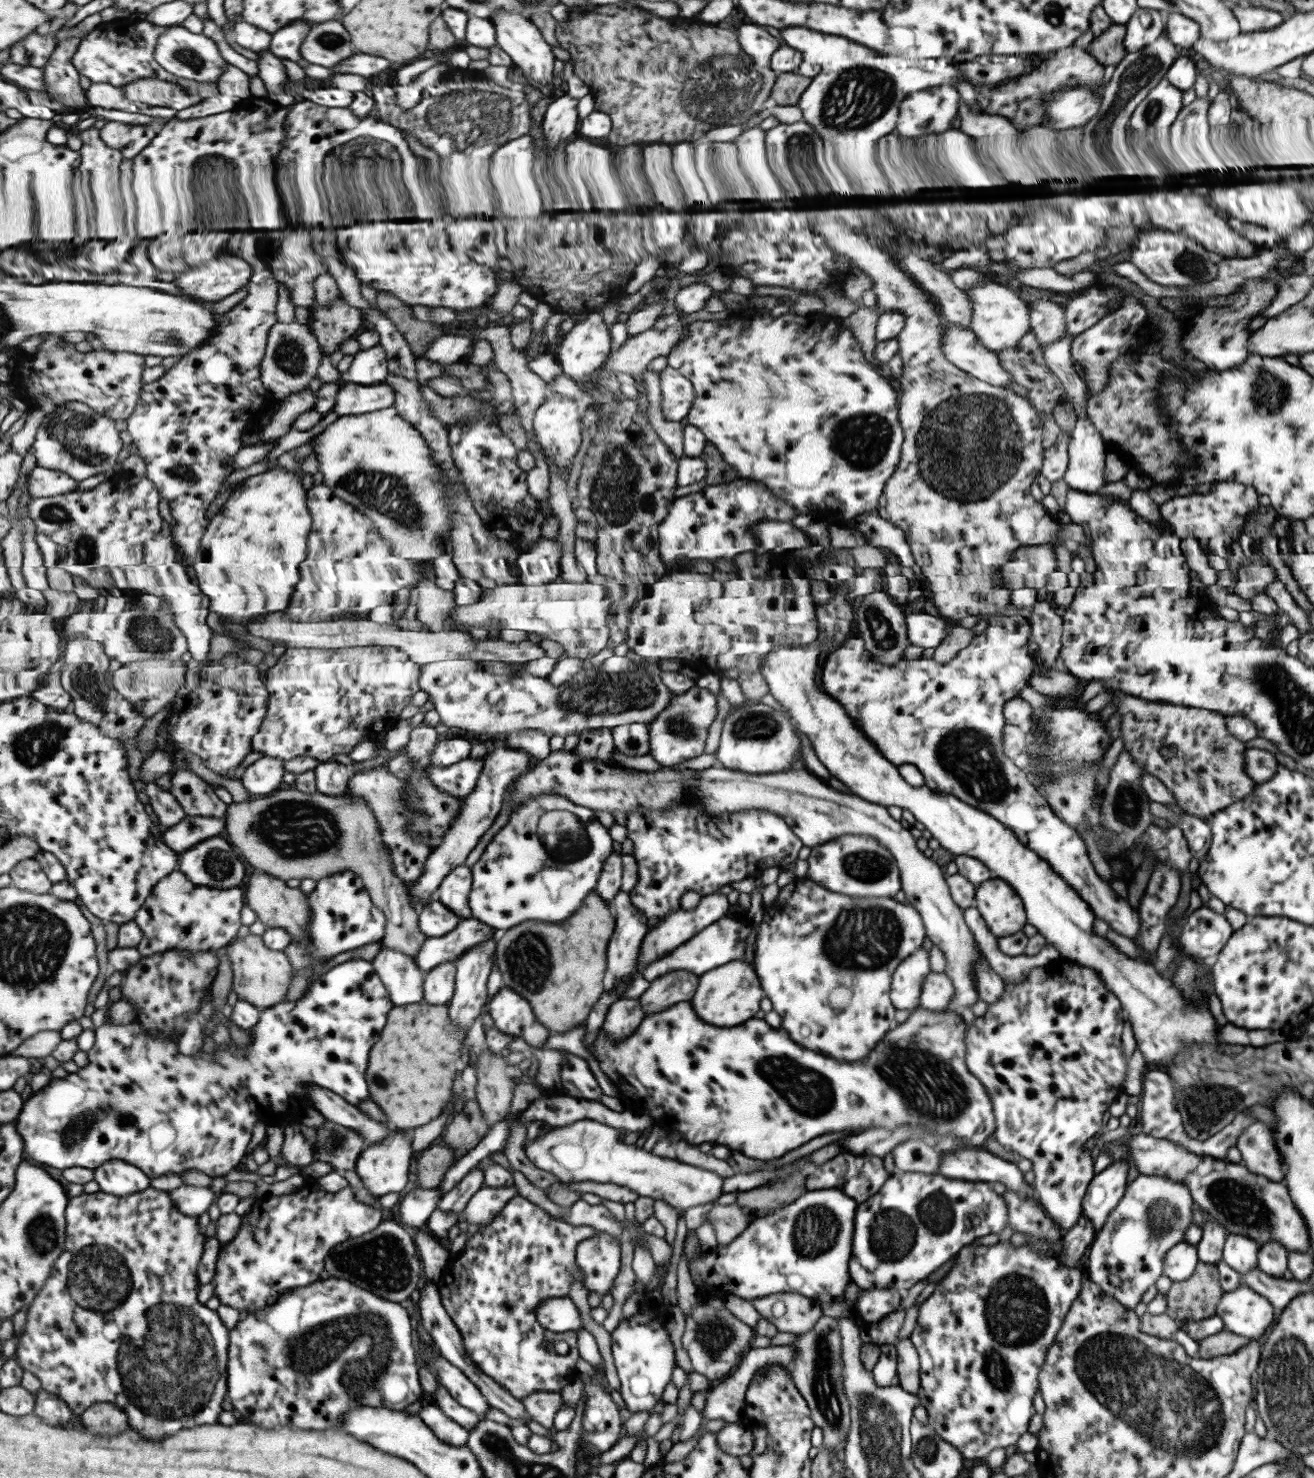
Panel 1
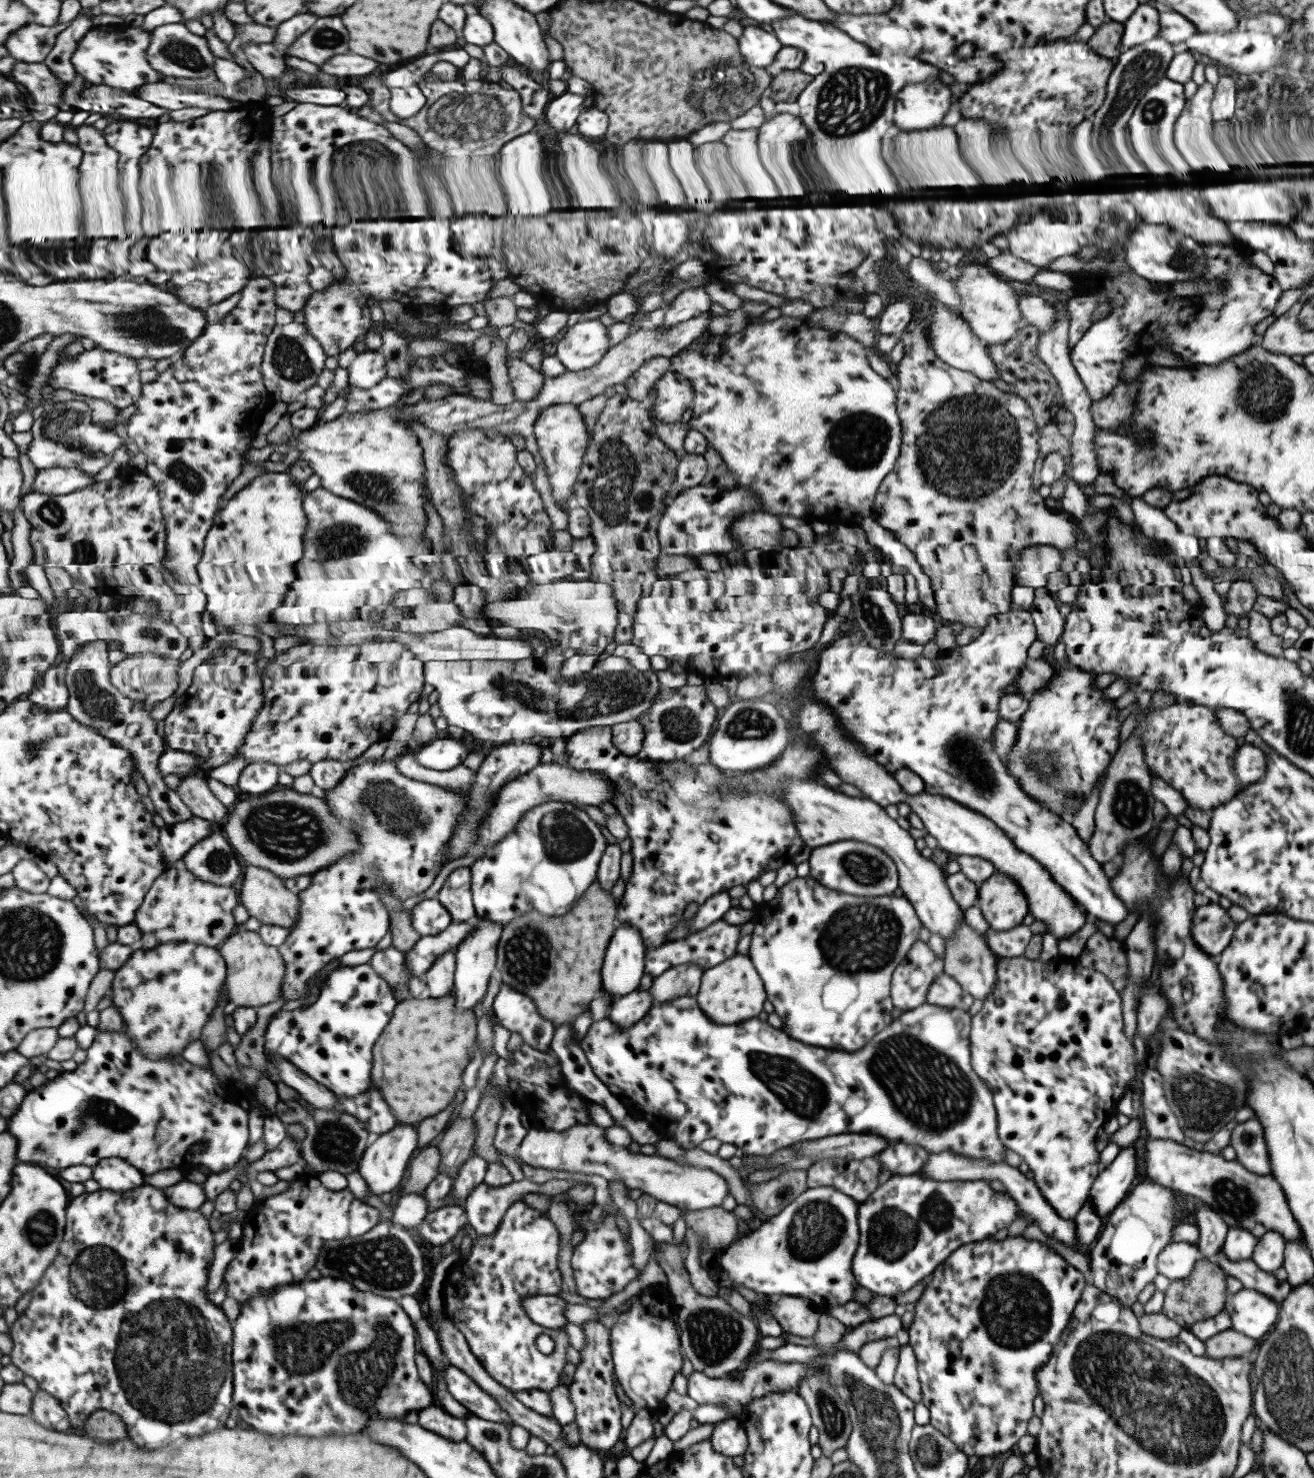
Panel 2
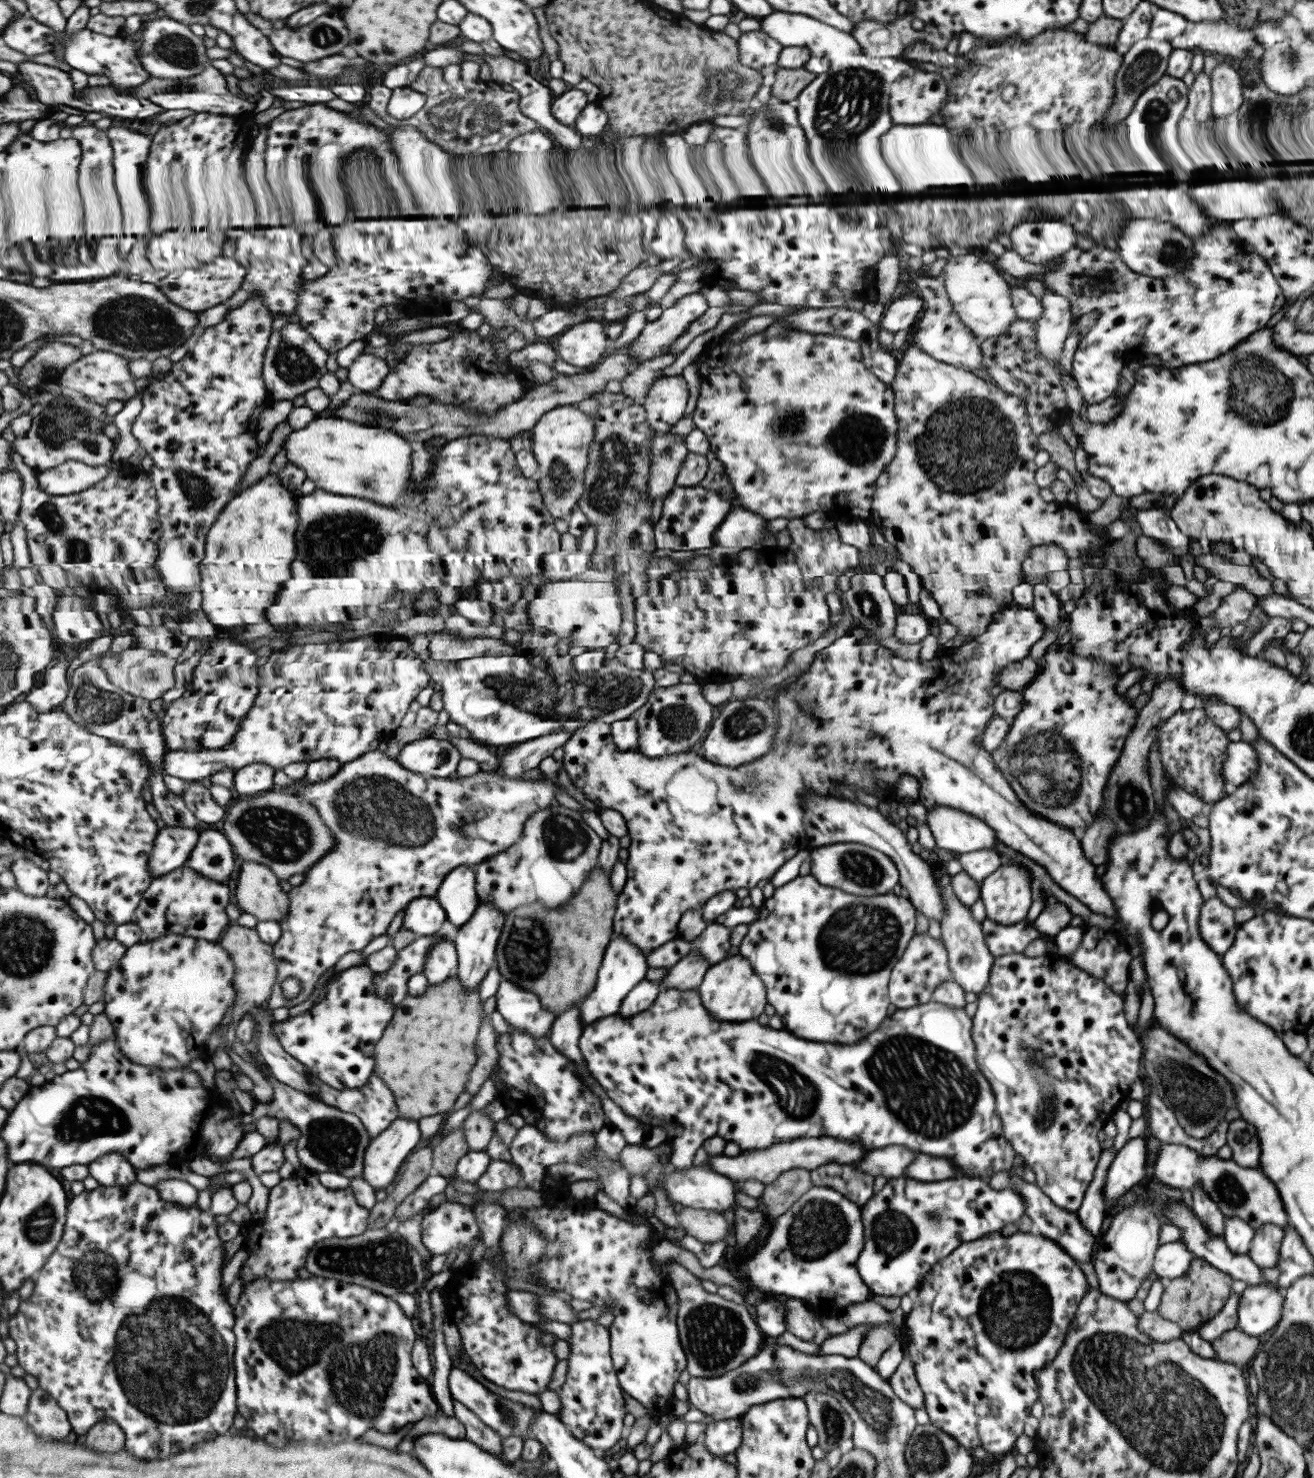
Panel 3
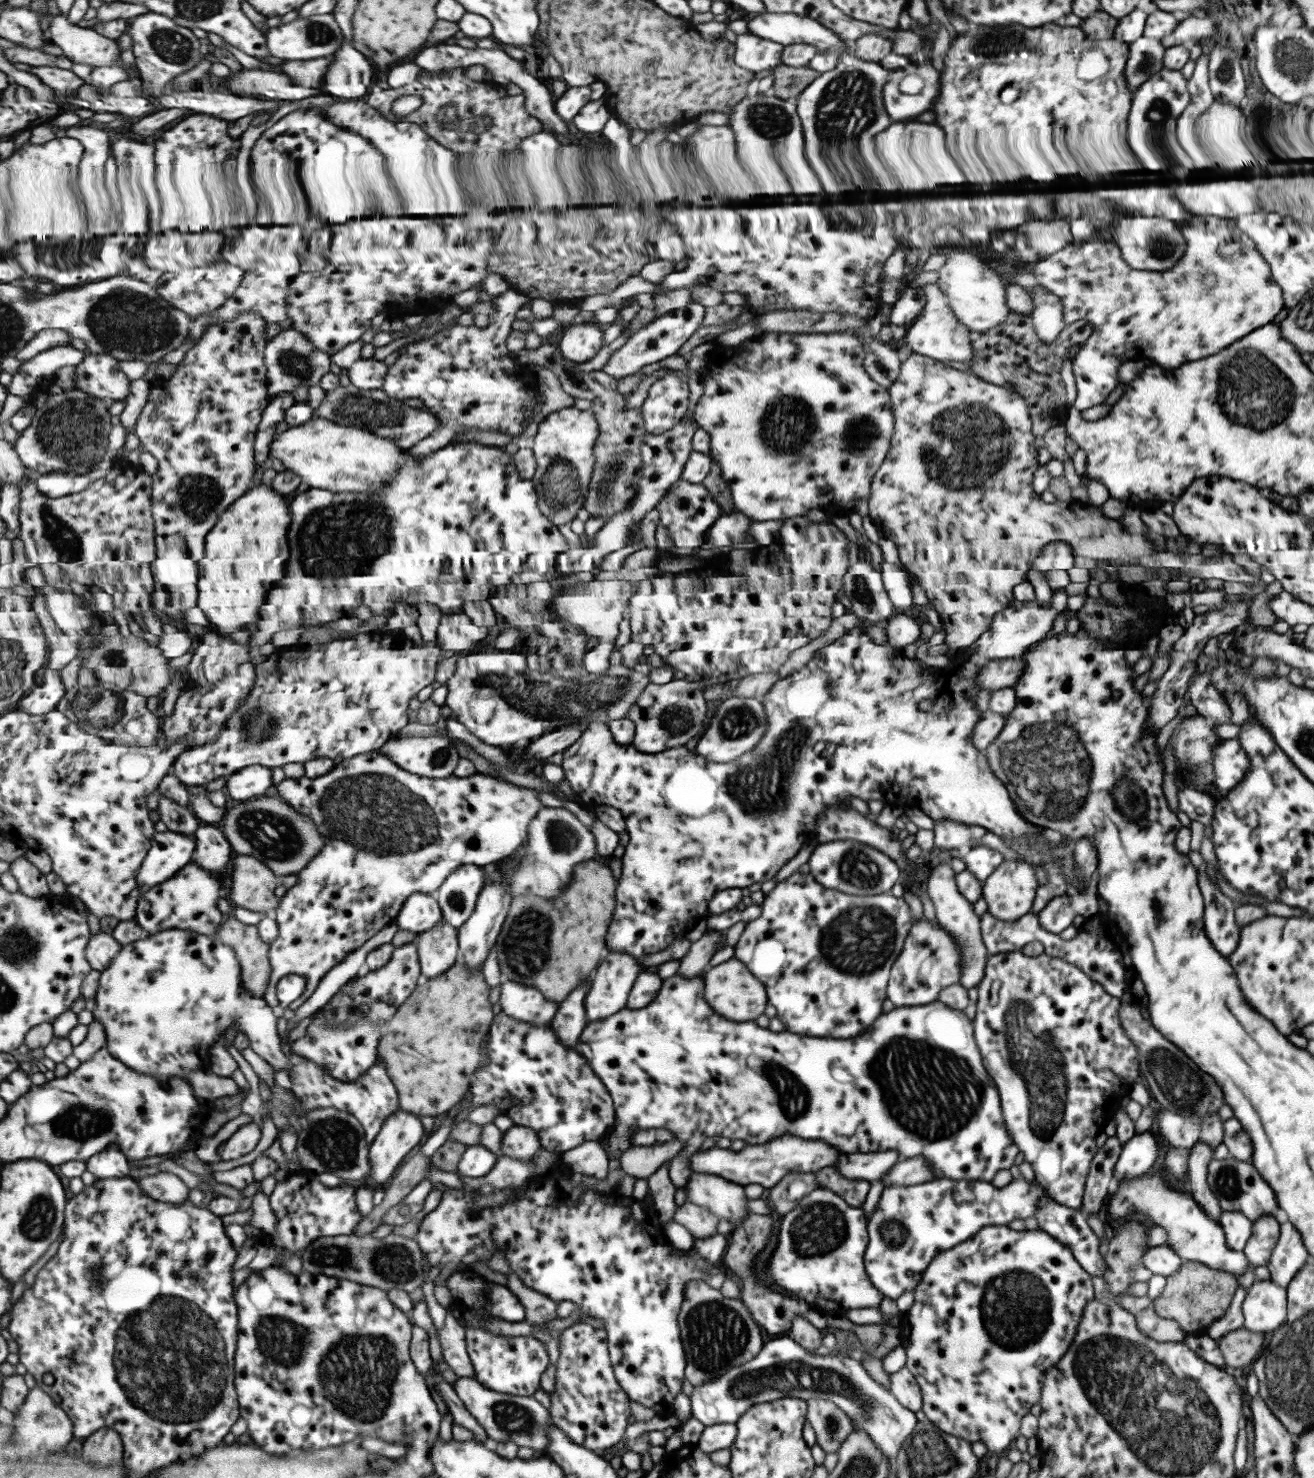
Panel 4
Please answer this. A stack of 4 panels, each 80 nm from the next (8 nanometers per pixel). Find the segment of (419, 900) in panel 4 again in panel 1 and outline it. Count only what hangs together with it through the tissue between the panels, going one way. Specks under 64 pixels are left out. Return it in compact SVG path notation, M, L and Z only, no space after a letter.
M441 899L428 902L422 907L419 924L422 931L429 937L442 937L454 931L462 921L462 917L455 914Z

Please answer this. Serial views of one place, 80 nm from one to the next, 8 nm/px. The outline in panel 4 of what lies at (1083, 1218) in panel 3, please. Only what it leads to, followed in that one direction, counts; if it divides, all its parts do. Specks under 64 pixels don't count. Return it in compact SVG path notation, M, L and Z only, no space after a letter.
M1113 1135L1106 1138L1103 1146L1097 1148L1085 1180L1079 1210L1085 1215L1085 1218L1089 1215L1097 1217L1102 1214L1106 1203L1105 1197L1115 1189L1111 1177L1113 1177L1113 1165L1117 1161L1122 1147L1123 1145L1119 1144L1119 1140Z

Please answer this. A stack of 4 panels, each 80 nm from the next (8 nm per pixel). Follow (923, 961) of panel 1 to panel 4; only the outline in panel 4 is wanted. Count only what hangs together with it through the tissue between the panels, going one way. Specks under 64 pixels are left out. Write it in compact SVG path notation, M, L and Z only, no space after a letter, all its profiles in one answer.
M921 917L911 923L909 932L904 938L904 944L898 957L891 963L889 978L886 984L886 998L894 1007L911 1006L911 1004L929 1004L937 1000L942 988L957 984L960 979L960 950L957 950L955 942L950 934L939 924L929 922L929 919Z

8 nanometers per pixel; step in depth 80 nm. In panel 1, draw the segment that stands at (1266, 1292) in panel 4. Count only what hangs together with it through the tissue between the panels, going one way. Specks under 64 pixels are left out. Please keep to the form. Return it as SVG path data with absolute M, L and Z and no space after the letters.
M1239 1284L1232 1292L1223 1292L1215 1307L1215 1315L1223 1321L1223 1330L1258 1339L1273 1320L1271 1303L1253 1290Z

